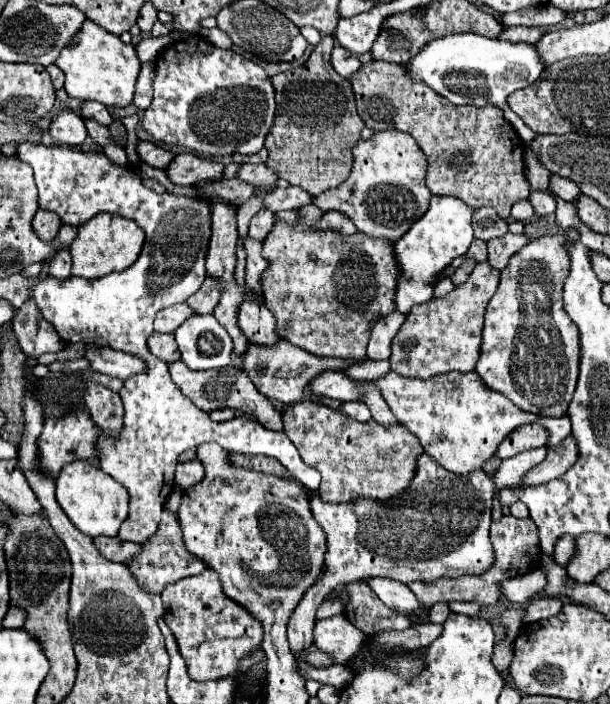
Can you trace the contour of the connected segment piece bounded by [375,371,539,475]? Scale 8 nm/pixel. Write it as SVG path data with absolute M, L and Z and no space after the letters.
M389 371L375 379L375 387L381 391L397 421L413 431L413 435L421 441L425 453L457 475L483 469L483 463L497 453L499 443L509 433L539 419L533 413L513 407L505 395L491 391L485 383L481 383L481 377L475 375L475 371L443 373L423 381Z

